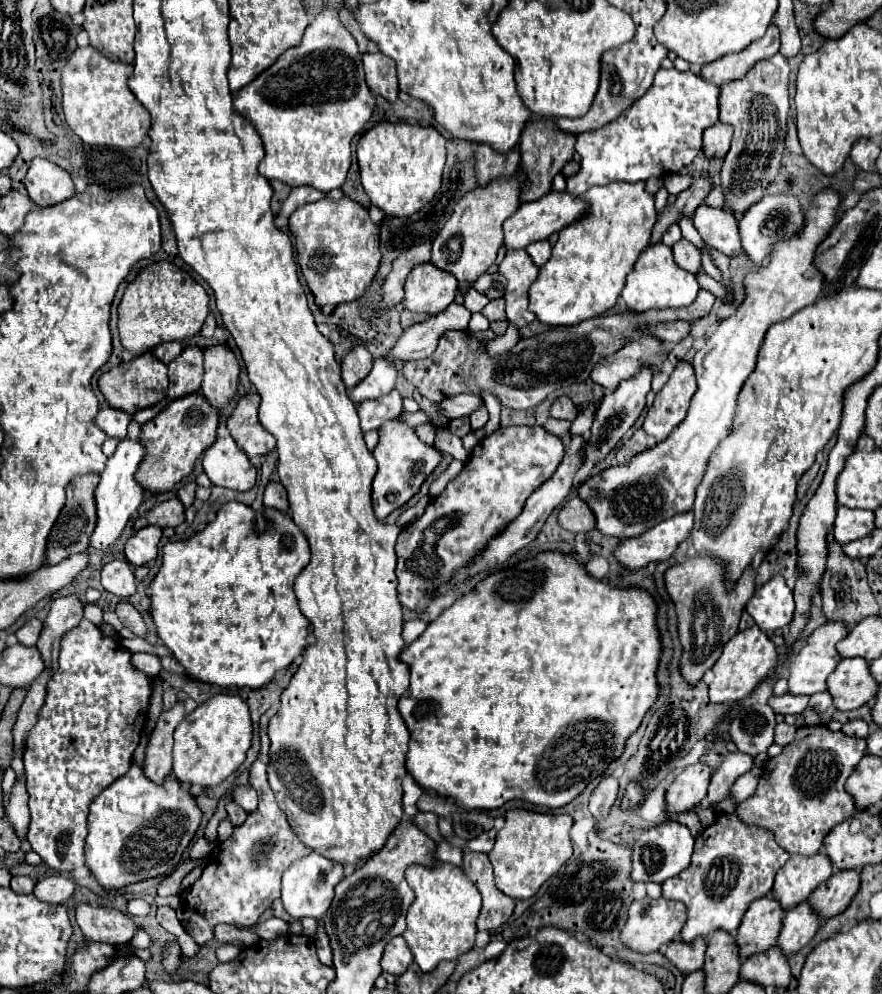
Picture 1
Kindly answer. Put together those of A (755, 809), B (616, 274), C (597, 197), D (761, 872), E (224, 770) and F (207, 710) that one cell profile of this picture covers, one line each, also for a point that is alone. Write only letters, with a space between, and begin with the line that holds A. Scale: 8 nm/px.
A
B C
D
E F

